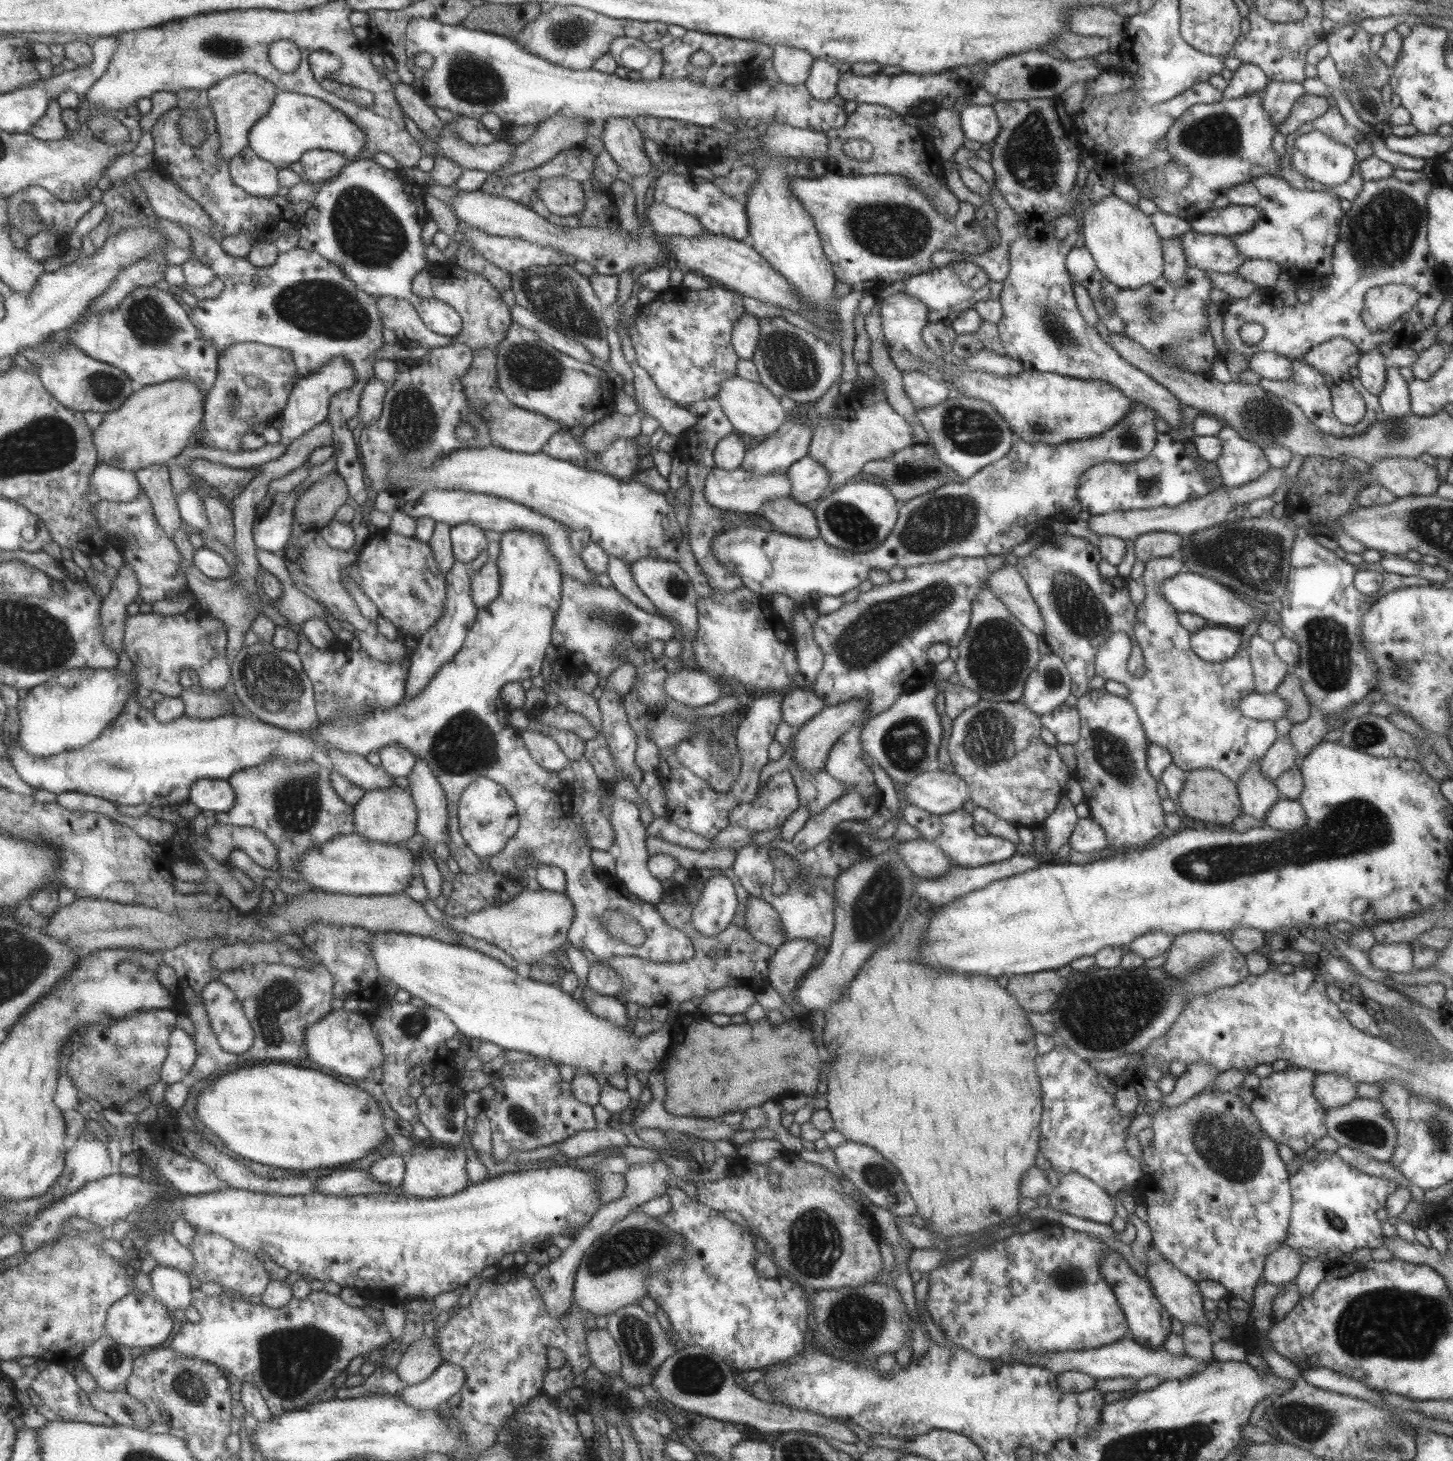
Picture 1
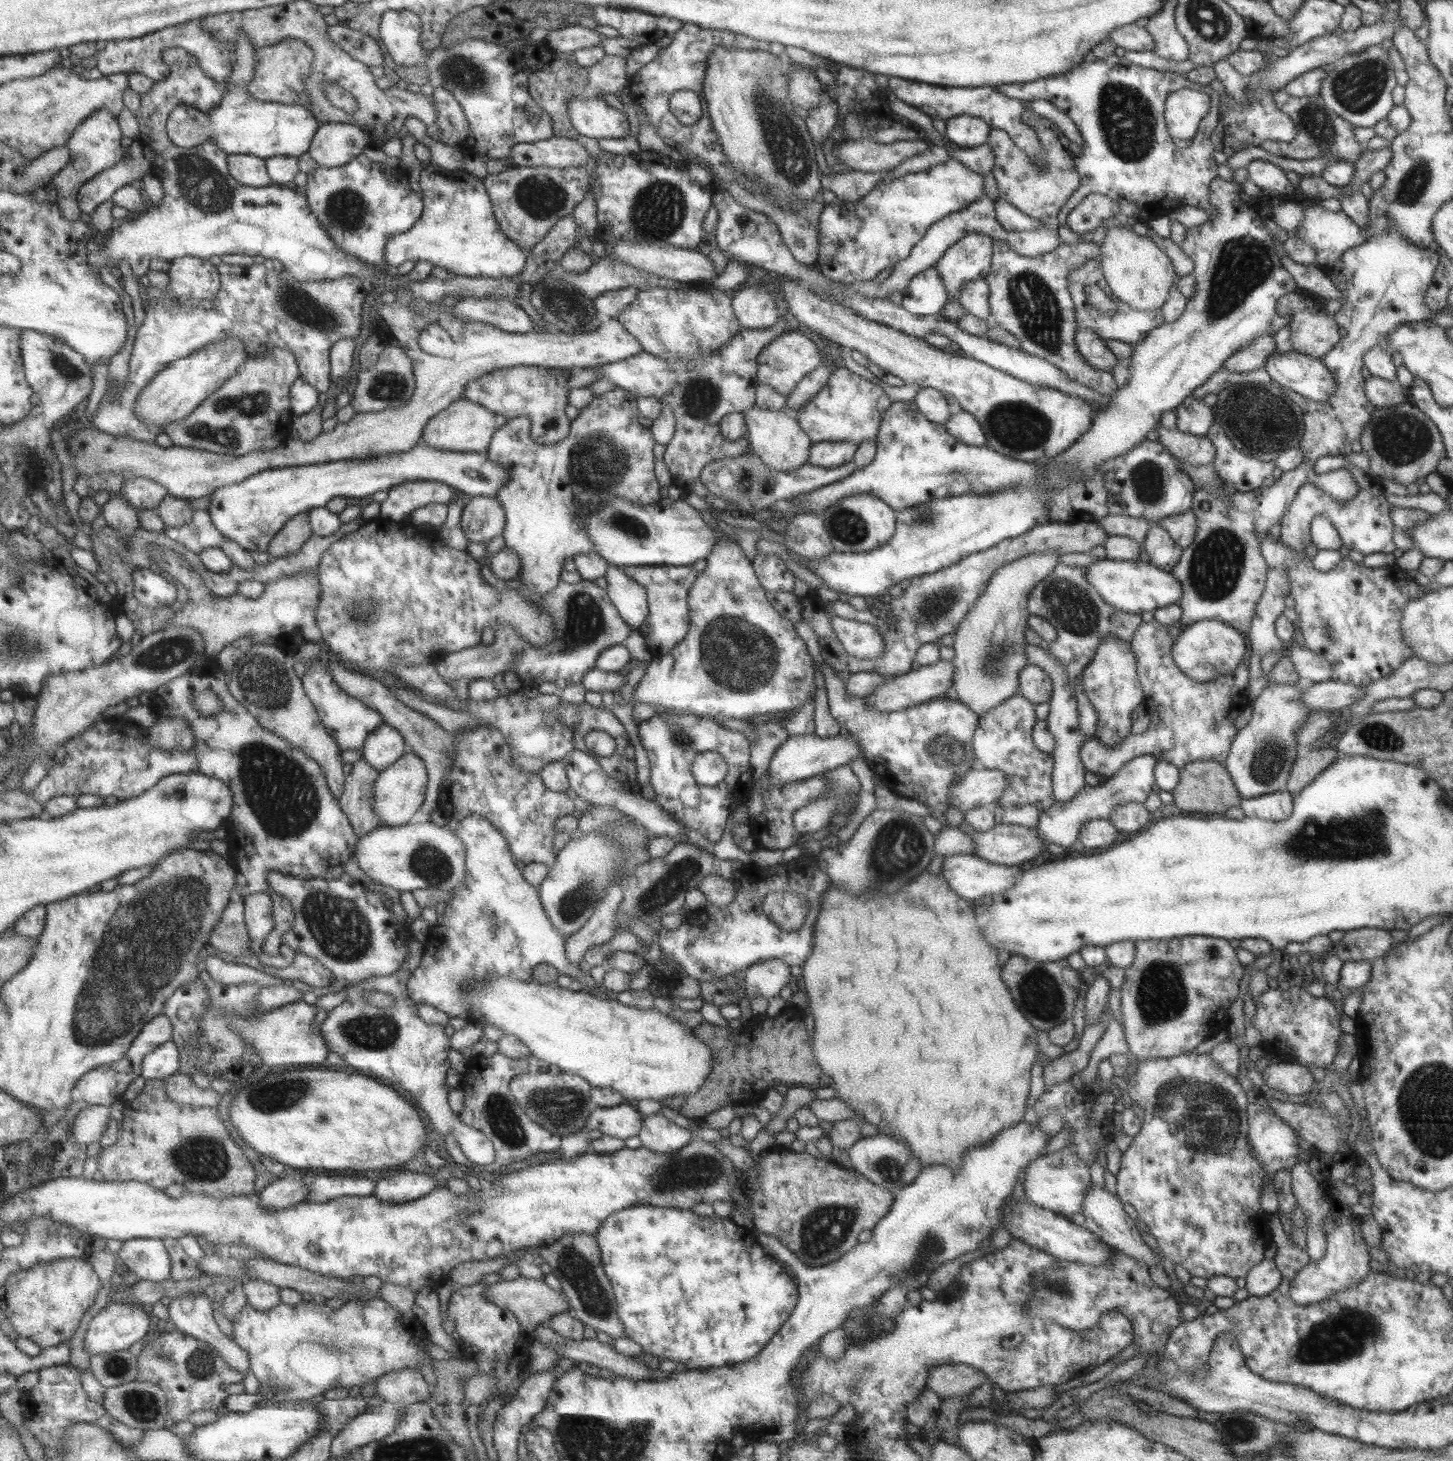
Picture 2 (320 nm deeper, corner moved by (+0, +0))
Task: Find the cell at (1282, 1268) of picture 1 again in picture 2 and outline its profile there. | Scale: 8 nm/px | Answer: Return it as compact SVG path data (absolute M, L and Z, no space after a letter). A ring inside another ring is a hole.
M1261 1259L1244 1276L1247 1294L1251 1297L1270 1296L1280 1283L1281 1275L1271 1259Z

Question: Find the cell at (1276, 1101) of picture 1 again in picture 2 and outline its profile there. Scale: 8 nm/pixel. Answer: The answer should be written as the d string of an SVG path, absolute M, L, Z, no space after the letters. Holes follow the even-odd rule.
M1250 1100L1246 1106L1246 1118L1247 1118L1247 1132L1246 1143L1249 1145L1249 1153L1258 1165L1264 1170L1266 1174L1264 1181L1262 1182L1262 1189L1259 1195L1259 1208L1261 1212L1273 1215L1278 1209L1277 1197L1272 1195L1272 1180L1273 1175L1278 1170L1290 1169L1295 1164L1296 1156L1299 1154L1298 1143L1296 1141L1295 1130L1292 1129L1285 1121L1277 1118L1272 1111L1272 1108L1268 1106L1260 1106L1255 1103L1254 1100Z

